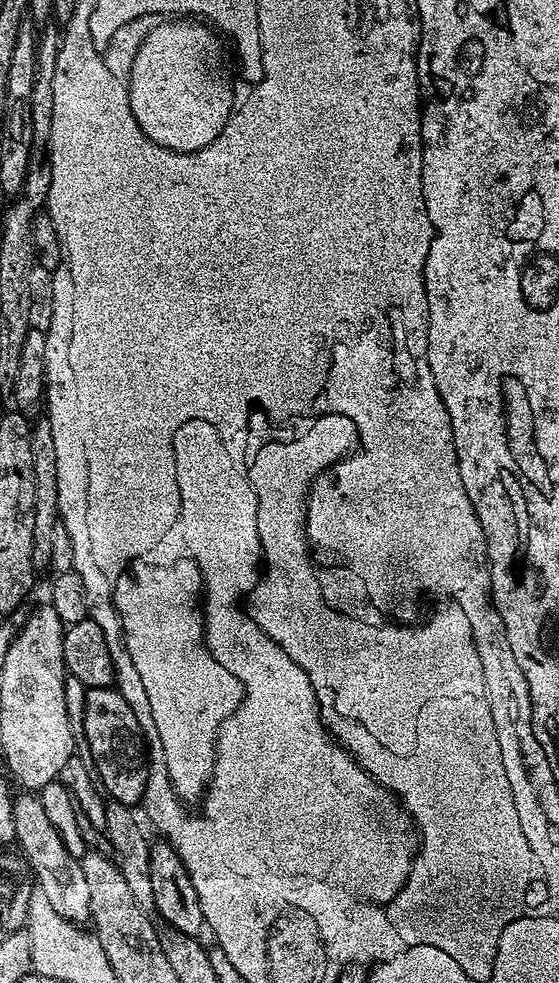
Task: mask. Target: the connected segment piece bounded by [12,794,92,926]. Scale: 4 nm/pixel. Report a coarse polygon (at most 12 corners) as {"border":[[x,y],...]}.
{"border":[[39,795],[12,801],[15,843],[39,892],[77,926],[92,919],[80,860]]}

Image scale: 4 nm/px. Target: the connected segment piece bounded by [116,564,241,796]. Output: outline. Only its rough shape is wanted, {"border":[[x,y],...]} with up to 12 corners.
{"border":[[197,567],[120,584],[172,780],[196,796],[241,701],[202,647]]}

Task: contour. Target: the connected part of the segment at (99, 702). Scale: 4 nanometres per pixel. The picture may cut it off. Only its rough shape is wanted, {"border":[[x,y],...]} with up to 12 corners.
{"border":[[117,687],[87,689],[99,787],[139,805],[148,749]]}

